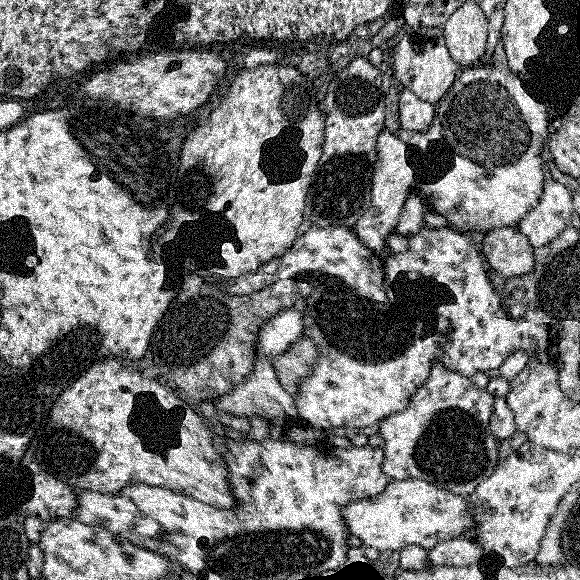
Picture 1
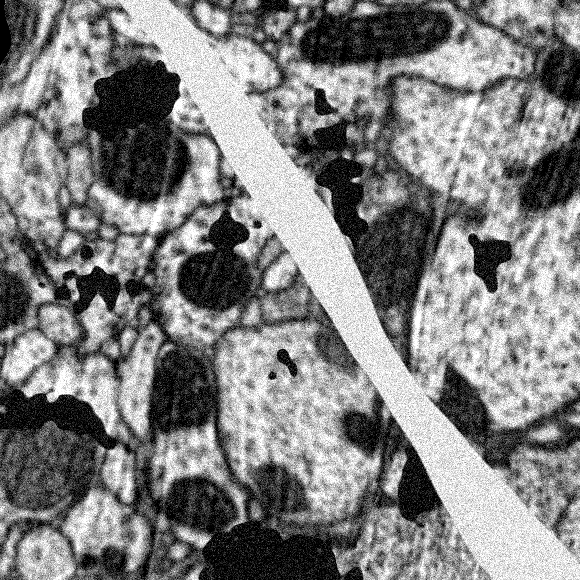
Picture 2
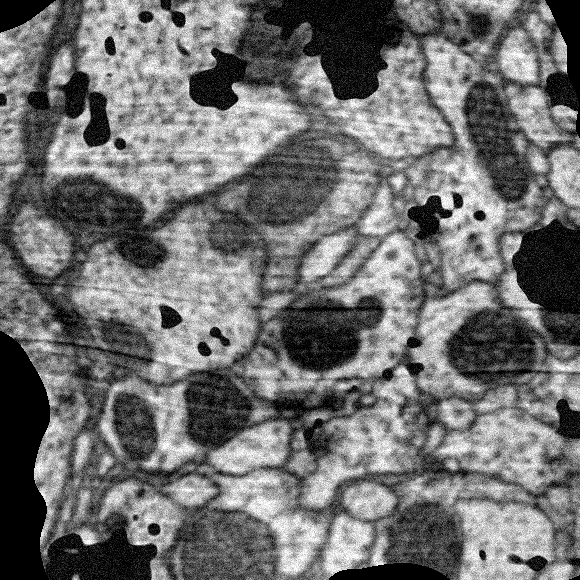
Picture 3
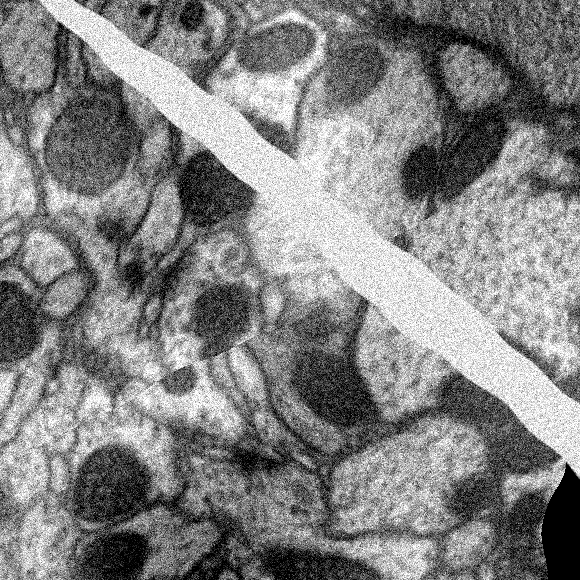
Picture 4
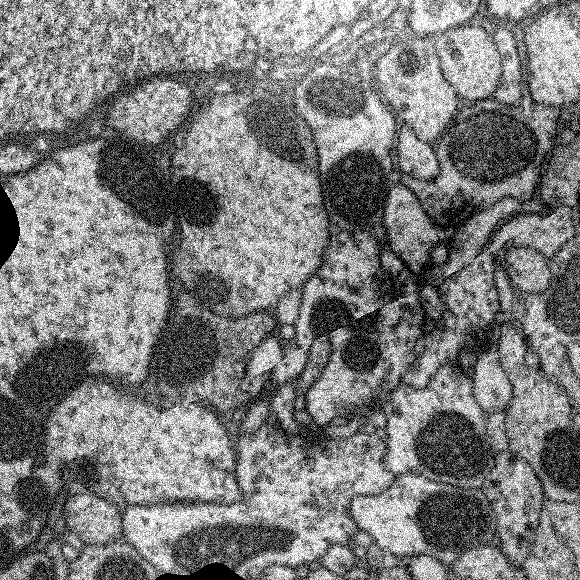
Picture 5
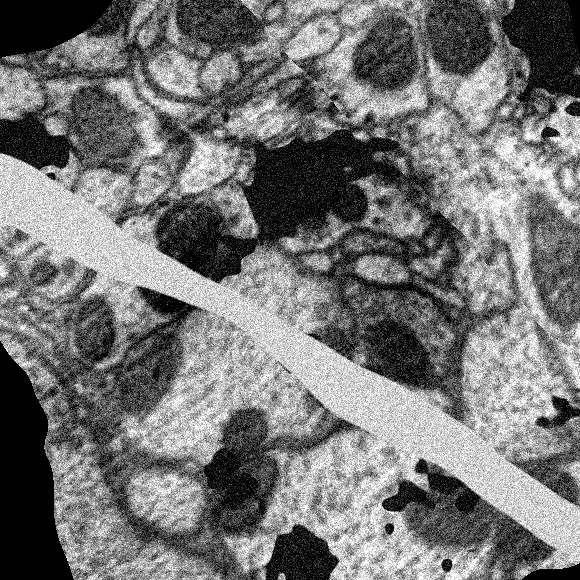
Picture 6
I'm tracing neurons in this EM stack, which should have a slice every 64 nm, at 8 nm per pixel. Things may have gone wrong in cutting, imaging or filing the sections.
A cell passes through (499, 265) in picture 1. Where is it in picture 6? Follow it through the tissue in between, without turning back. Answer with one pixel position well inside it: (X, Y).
(221, 72)

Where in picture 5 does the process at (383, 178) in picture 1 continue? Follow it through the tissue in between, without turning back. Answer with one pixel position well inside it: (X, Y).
(411, 235)

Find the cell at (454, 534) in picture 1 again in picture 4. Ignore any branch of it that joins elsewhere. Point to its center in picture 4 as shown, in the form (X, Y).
(154, 545)

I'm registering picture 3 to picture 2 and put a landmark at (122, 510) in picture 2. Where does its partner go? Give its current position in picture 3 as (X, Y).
(152, 499)

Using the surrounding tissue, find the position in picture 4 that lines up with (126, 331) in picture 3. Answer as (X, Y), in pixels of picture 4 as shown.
(369, 78)

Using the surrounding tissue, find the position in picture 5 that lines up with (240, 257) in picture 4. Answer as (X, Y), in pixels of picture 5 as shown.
(324, 263)

